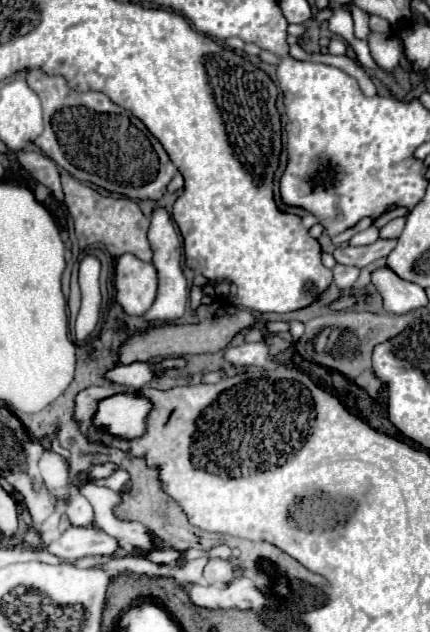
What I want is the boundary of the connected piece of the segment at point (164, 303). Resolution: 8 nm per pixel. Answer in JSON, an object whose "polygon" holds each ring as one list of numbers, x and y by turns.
{"polygon":[[163,208,155,210,153,216,151,216,149,242,151,242,151,248,153,248,153,266,157,270,159,288,157,288,157,298,155,298,153,306,145,314,145,320,147,320,147,324,175,322,177,318,183,316,183,312,187,308,187,280,185,280,182,267,183,252,179,232,174,223,171,222,167,210,163,210]]}

